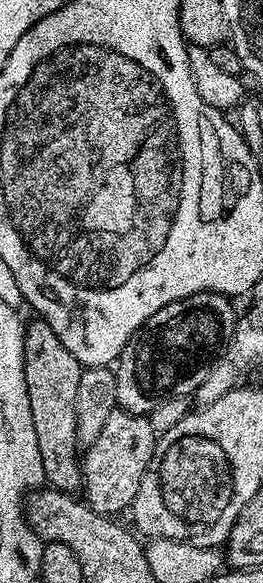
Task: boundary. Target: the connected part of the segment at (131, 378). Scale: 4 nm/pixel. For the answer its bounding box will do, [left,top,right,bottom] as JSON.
[114,293,237,415]

